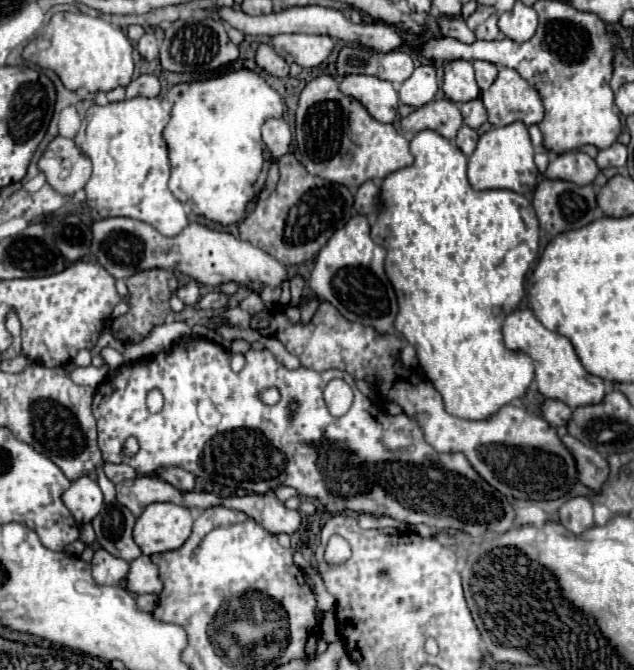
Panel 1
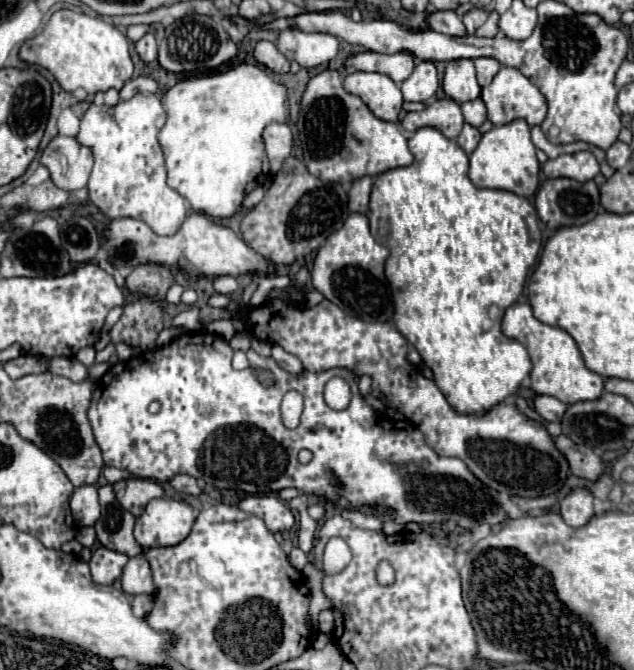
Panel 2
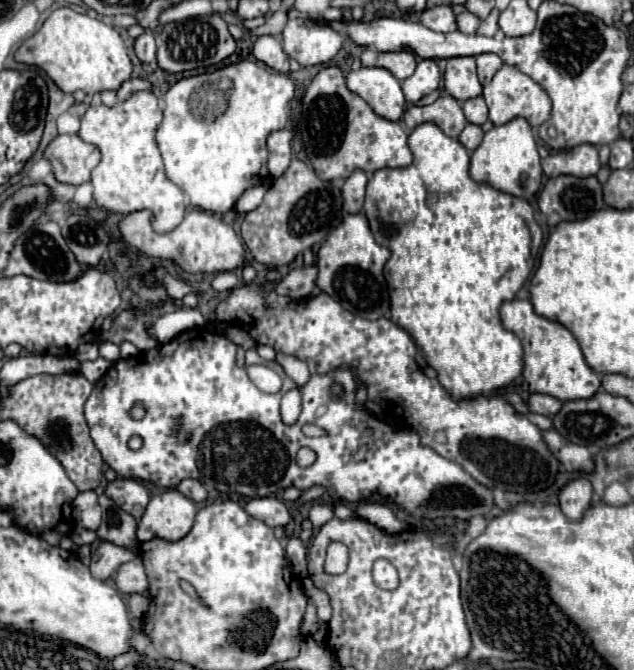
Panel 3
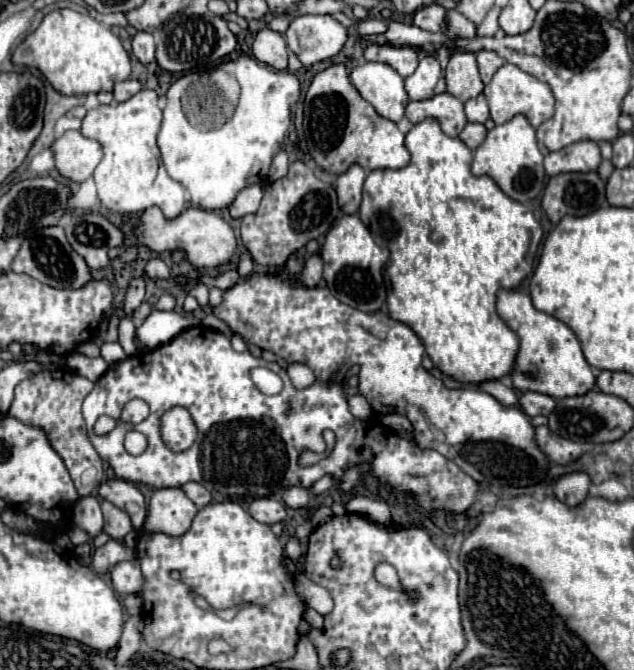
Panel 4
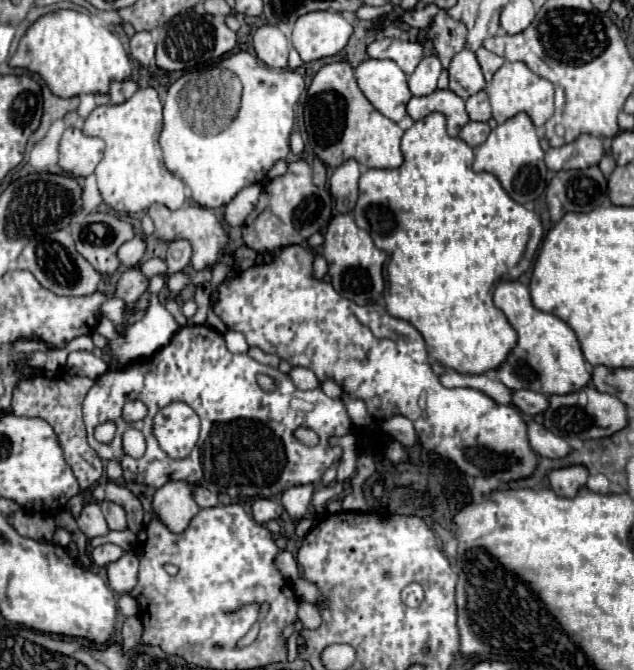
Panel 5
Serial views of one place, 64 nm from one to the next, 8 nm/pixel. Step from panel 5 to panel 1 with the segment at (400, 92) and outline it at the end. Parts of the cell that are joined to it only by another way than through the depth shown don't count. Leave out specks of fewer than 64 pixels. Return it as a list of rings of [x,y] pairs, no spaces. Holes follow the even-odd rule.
[[[350,74],[342,78],[340,88],[346,96],[362,100],[362,106],[374,116],[374,120],[394,122],[398,114],[398,94],[392,82],[366,74]]]

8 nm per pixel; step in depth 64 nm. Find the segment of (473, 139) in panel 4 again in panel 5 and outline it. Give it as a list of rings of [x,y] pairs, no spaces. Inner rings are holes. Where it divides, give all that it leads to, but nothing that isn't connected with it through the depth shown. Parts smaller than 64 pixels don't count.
[[[468,122],[468,124],[460,130],[460,138],[462,138],[468,146],[476,148],[476,146],[480,146],[480,144],[486,140],[488,132],[490,132],[488,124],[484,124],[484,122]]]

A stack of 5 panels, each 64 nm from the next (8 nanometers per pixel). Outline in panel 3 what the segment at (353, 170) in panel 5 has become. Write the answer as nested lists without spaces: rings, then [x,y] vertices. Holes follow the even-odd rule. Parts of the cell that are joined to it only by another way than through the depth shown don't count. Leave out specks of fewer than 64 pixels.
[[[356,170],[344,184],[342,196],[344,196],[344,210],[350,214],[362,212],[364,208],[364,198],[366,198],[366,184],[368,184],[368,174],[362,170]]]

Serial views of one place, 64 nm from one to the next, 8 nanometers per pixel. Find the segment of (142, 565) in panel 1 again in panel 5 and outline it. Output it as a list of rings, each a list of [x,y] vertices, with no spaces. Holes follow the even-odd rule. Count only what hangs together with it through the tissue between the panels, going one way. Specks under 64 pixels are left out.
[[[130,552],[124,554],[118,562],[112,562],[106,566],[108,570],[108,584],[118,594],[128,594],[138,584],[138,558]]]

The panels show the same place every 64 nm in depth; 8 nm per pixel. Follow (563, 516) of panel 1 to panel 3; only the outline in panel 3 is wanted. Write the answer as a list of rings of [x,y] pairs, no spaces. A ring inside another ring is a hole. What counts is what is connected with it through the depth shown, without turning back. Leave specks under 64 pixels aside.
[[[586,478],[572,480],[560,492],[560,508],[568,520],[582,520],[586,508],[592,506],[592,486]]]

